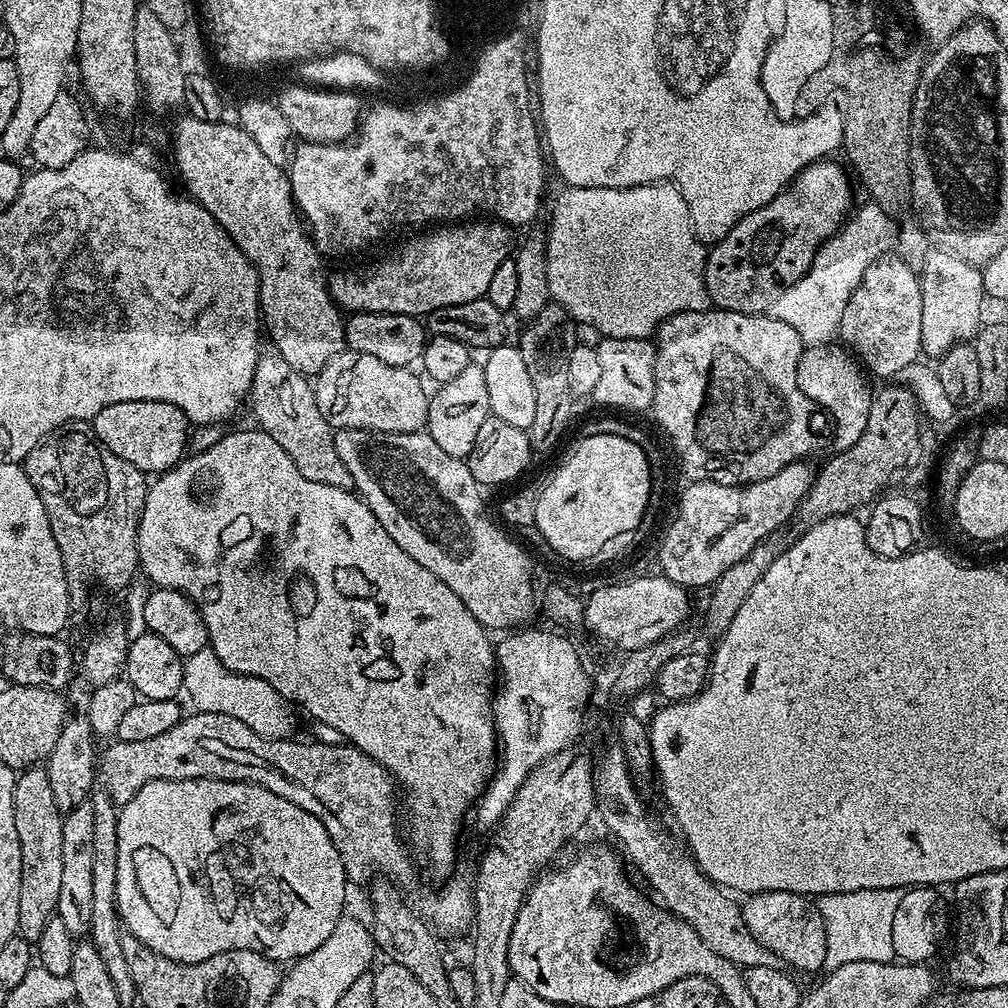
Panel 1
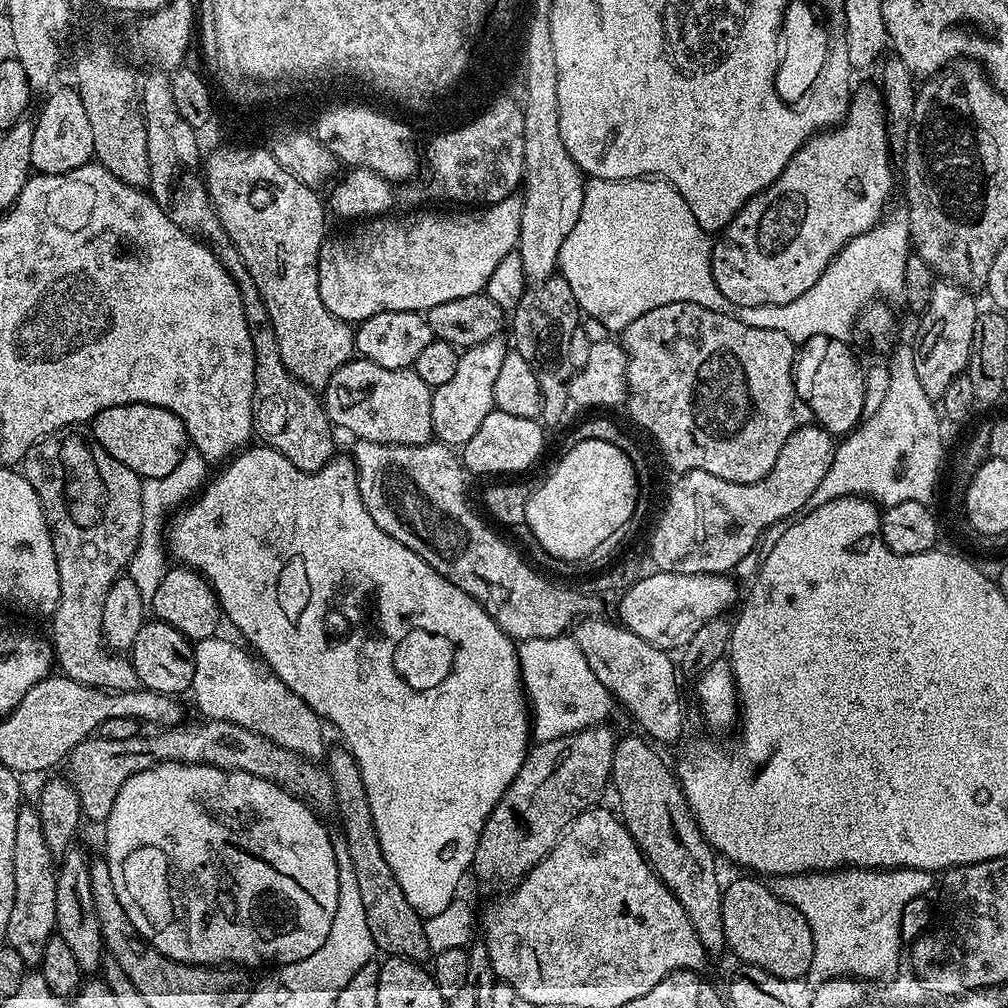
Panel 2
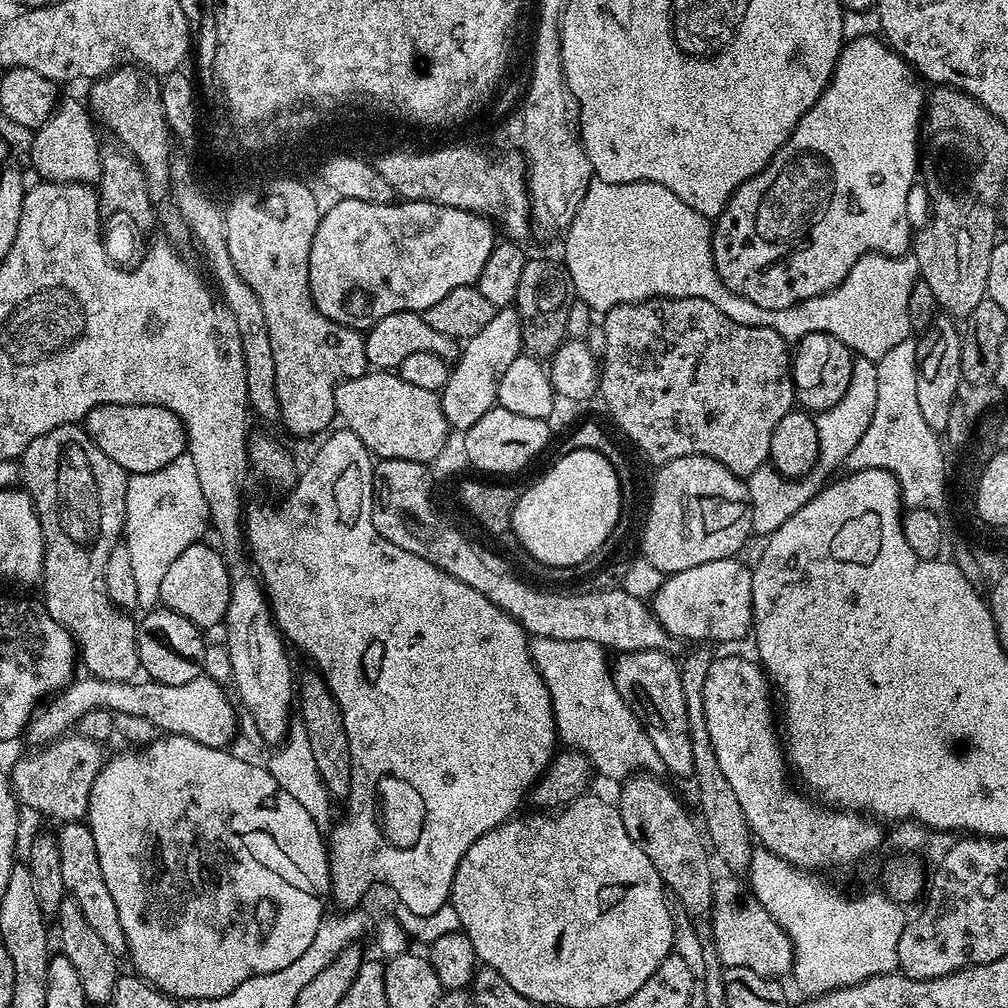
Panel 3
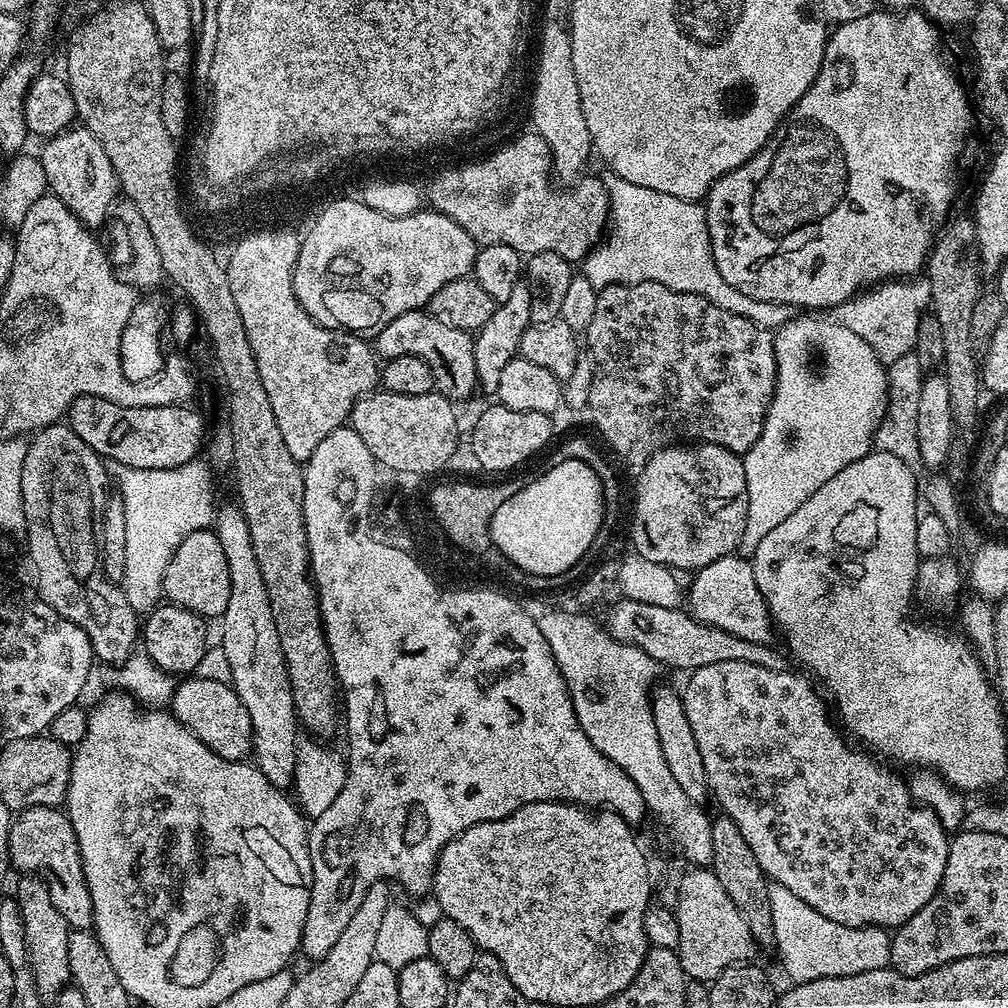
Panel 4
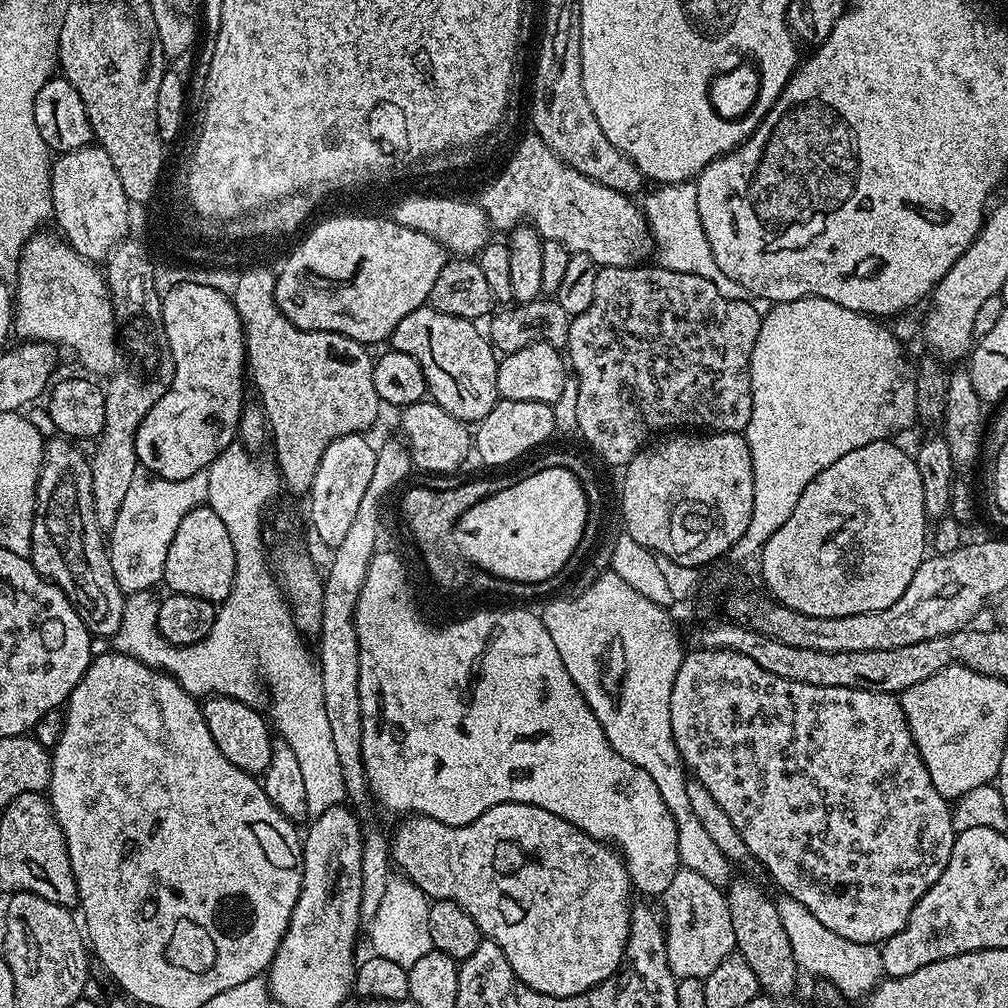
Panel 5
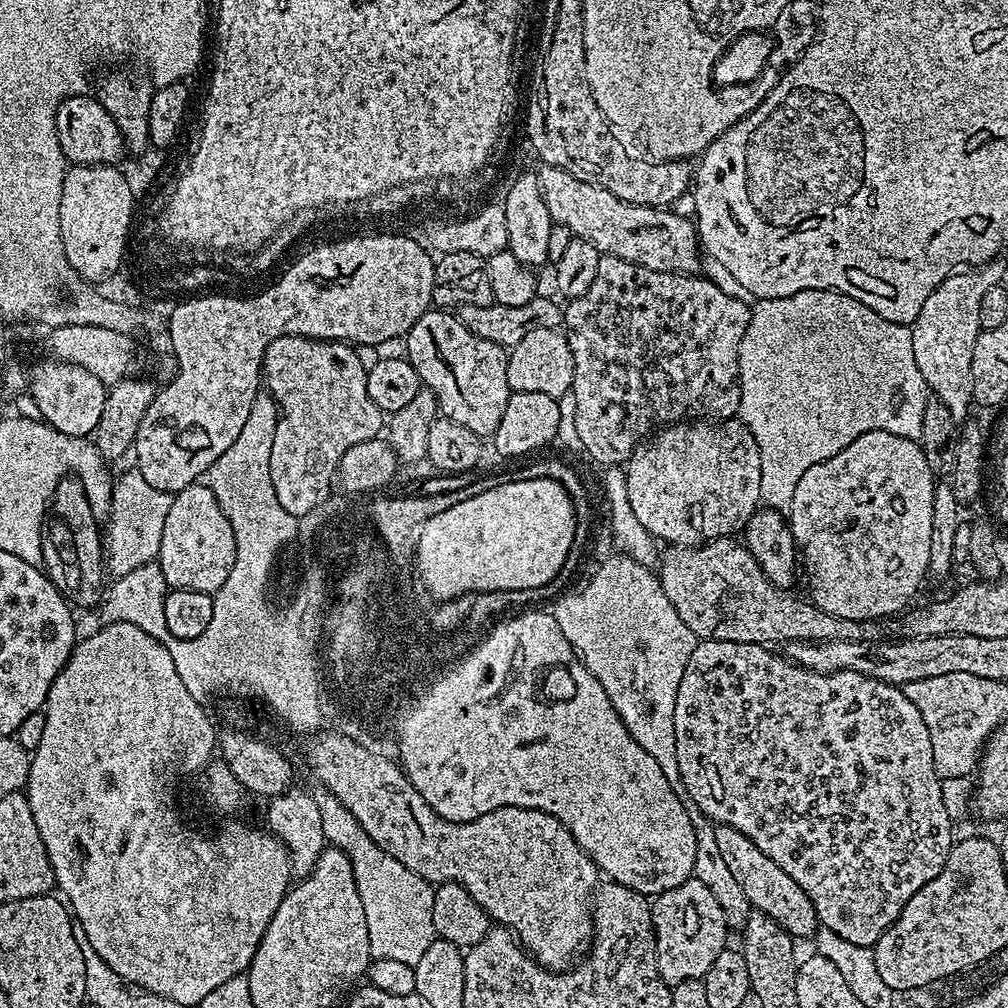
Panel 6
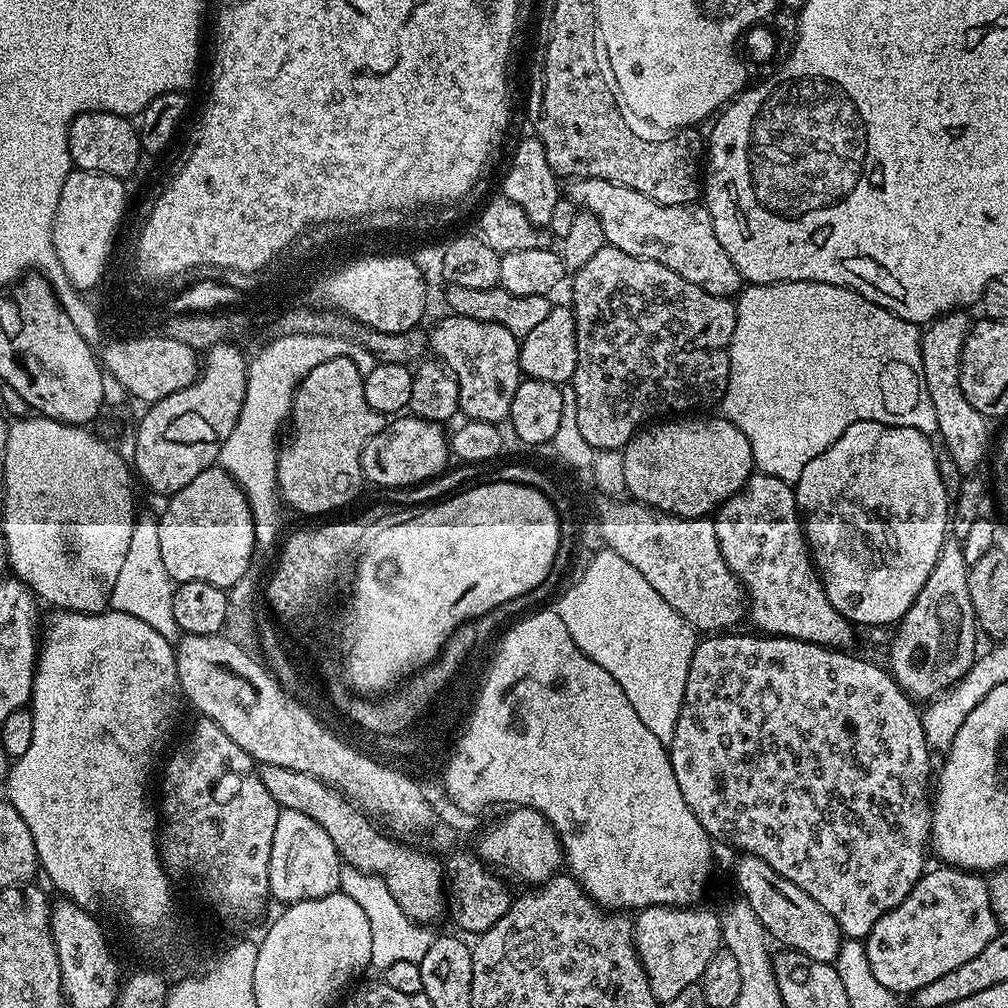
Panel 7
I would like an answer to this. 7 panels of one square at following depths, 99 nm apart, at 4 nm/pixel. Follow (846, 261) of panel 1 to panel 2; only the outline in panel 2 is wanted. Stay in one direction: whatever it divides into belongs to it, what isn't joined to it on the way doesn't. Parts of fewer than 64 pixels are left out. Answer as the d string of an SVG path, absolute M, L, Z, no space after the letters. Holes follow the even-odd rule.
M907 207L894 208L885 211L880 223L858 234L858 238L846 242L846 246L842 246L840 253L820 275L818 282L814 282L814 286L806 290L806 294L794 298L794 302L747 309L748 324L762 330L782 330L782 334L790 337L797 346L806 343L815 335L828 335L832 339L851 341L852 332L854 336L857 331L861 312L879 297L876 296L879 292L884 296L899 297L904 291L912 235Z

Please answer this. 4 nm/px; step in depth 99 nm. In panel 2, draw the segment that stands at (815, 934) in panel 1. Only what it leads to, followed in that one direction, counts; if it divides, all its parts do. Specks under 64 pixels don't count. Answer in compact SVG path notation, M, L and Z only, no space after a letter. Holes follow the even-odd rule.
M736 880L723 889L722 926L725 930L725 942L730 952L740 959L741 965L753 964L778 978L796 982L799 976L807 977L812 971L814 958L814 934L806 918L794 905L777 896L767 883L759 884L756 880Z

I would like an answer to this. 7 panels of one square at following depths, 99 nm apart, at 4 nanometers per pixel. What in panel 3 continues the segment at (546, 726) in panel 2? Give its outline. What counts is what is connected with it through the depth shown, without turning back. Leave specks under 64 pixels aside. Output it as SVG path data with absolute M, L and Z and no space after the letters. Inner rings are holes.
M535 637L530 644L532 660L540 672L548 692L552 696L552 713L556 719L556 735L564 740L569 749L583 752L588 757L593 769L600 772L606 779L615 776L627 778L633 773L660 774L664 772L662 758L658 758L658 750L646 734L644 725L640 723L630 706L618 694L616 684L612 680L610 660L607 660L605 649L589 640L551 640L550 638Z

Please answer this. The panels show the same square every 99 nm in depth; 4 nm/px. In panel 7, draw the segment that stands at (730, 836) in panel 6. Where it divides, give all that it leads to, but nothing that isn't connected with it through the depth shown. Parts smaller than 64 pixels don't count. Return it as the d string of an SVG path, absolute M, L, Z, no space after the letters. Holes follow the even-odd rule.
M747 854L739 857L736 864L736 884L740 887L739 895L750 902L750 910L758 914L758 922L762 922L765 932L773 941L776 940L788 950L806 954L806 958L814 958L814 962L832 964L838 958L842 933L838 922L830 914L830 910L818 906L806 890L794 886L782 874L778 874L762 858Z

